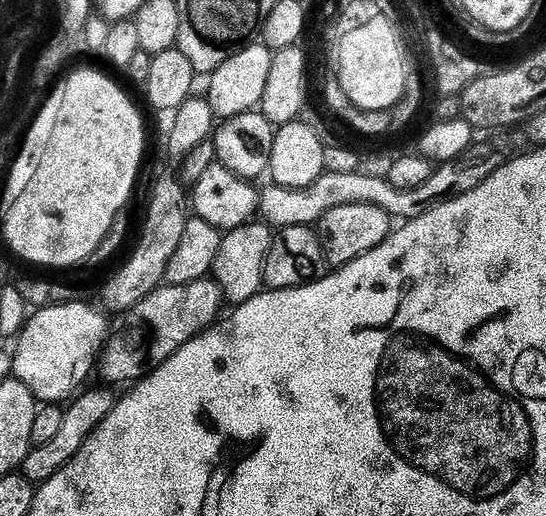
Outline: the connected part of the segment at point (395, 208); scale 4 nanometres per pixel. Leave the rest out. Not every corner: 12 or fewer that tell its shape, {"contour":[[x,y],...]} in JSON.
{"contour":[[324,172],[313,185],[269,185],[260,218],[312,226],[340,205],[369,203],[406,221],[442,197],[445,177],[415,190],[386,178]]}

